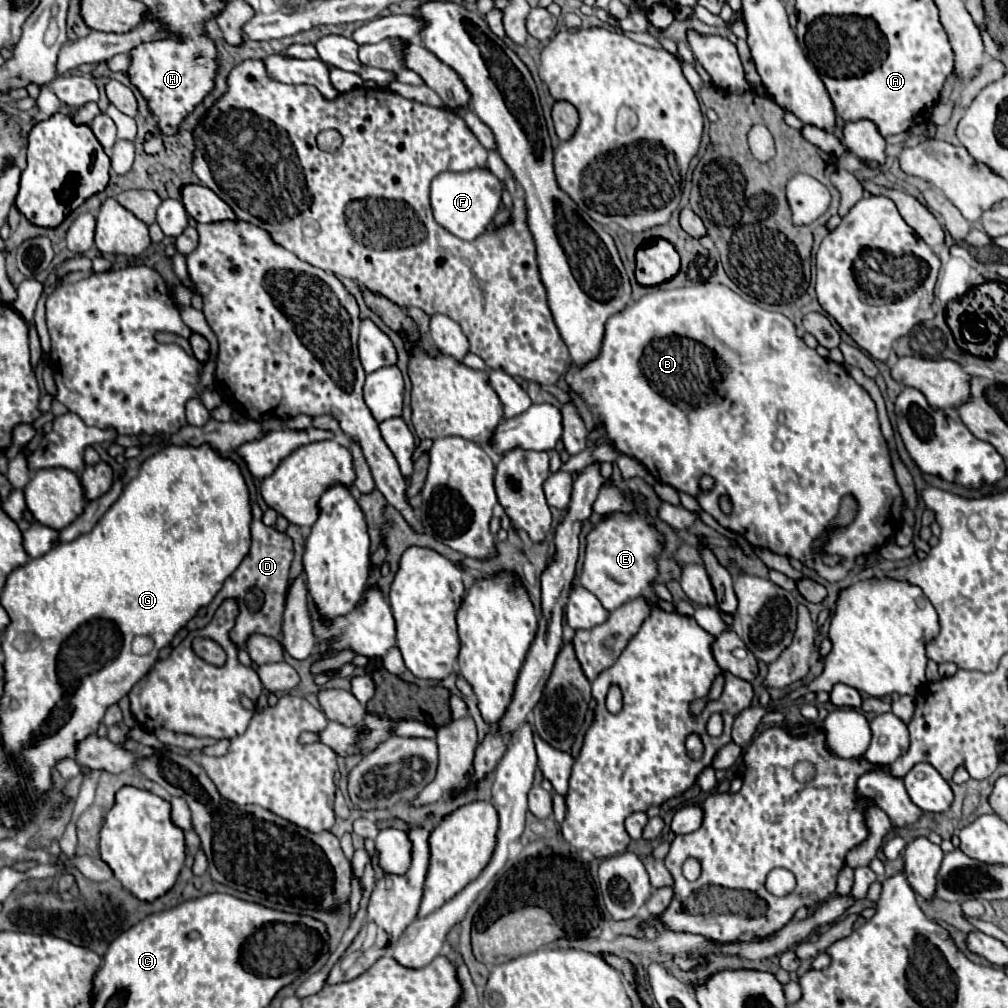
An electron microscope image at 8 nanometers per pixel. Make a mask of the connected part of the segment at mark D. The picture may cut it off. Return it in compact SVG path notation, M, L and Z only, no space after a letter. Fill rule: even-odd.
M254 520L252 526L250 526L250 532L252 532L252 546L250 546L250 552L248 556L240 562L240 566L234 570L232 576L226 578L222 590L218 592L218 596L212 600L212 604L209 604L206 608L207 613L204 617L195 616L186 625L188 631L194 631L205 627L210 620L212 620L218 606L232 598L236 600L238 604L238 616L236 616L236 624L230 632L230 640L242 648L248 640L250 634L264 634L264 636L270 636L270 638L278 638L280 636L280 626L282 626L282 612L284 612L284 600L286 600L286 590L288 590L288 570L290 570L290 562L294 558L294 548L292 548L292 540L282 534L282 532L276 532L276 528L270 528L270 526L264 526L262 520ZM248 588L260 588L264 592L264 604L260 610L256 612L250 612L244 604L244 594Z

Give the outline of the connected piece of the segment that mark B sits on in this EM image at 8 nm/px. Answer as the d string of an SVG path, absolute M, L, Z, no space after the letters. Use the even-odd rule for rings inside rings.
M706 282L706 284L700 284L700 286L692 286L692 288L658 290L656 294L646 294L640 300L628 304L622 312L610 316L610 320L606 322L606 332L604 332L604 340L602 340L602 346L600 346L600 354L594 360L590 360L588 364L584 364L580 368L574 366L574 370L568 370L566 372L566 384L570 386L572 392L576 392L588 404L594 420L604 428L604 434L608 436L608 440L612 442L616 452L622 452L622 454L638 460L640 464L644 464L648 468L648 472L658 482L668 484L668 486L672 486L678 492L686 492L686 494L696 496L698 504L708 514L712 514L714 520L720 526L724 526L724 528L728 528L732 532L742 534L754 548L766 548L766 550L772 550L776 554L784 554L784 556L796 558L796 560L804 562L806 566L814 568L828 582L842 580L850 572L850 568L854 566L854 558L858 554L868 554L874 548L882 546L900 528L900 506L902 506L904 500L902 500L900 488L898 488L896 478L894 478L888 444L886 444L886 440L884 440L884 436L880 432L876 404L870 398L870 394L860 384L856 384L852 380L852 376L844 370L844 366L840 366L840 364L836 364L836 362L832 362L828 358L818 356L818 352L808 348L802 338L796 340L796 328L784 314L770 312L770 310L764 310L764 308L760 308L756 304L750 304L750 302L742 300L736 292L732 292L724 284ZM704 474L708 474L708 476L712 476L716 480L714 490L708 496L702 496L700 494L700 486L698 486L700 476L704 476ZM846 494L852 494L856 498L858 514L856 514L854 522L848 528L836 530L830 536L830 542L826 544L826 552L828 554L840 554L844 558L844 562L840 562L838 566L824 566L820 562L820 558L816 558L812 554L812 550L810 550L812 548L812 540L816 536L820 536L822 530L826 528L826 524L838 514L840 500ZM720 496L728 496L730 498L730 502L732 502L732 512L730 514L724 514L720 510Z

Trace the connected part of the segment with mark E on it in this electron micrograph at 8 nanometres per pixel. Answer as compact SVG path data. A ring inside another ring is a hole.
M610 514L590 534L580 584L590 590L602 606L612 612L638 598L656 578L656 556L662 550L660 534L638 514Z

